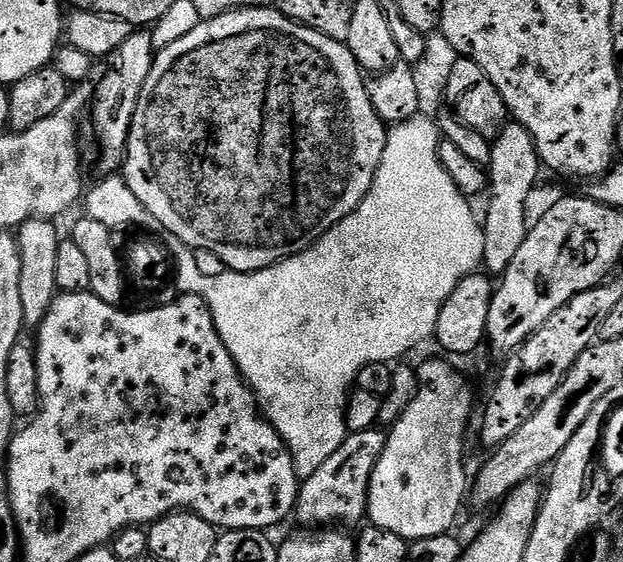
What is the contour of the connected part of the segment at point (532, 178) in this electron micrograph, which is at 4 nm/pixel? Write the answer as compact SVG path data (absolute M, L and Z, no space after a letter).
M515 123L504 126L503 131L492 141L492 162L486 167L488 170L488 210L482 213L482 224L484 226L484 259L483 268L492 275L503 275L506 267L510 267L510 259L514 259L518 247L522 247L522 239L526 239L530 228L530 217L528 221L528 200L536 189L536 180L542 174L540 156L534 147L534 139L526 127Z

